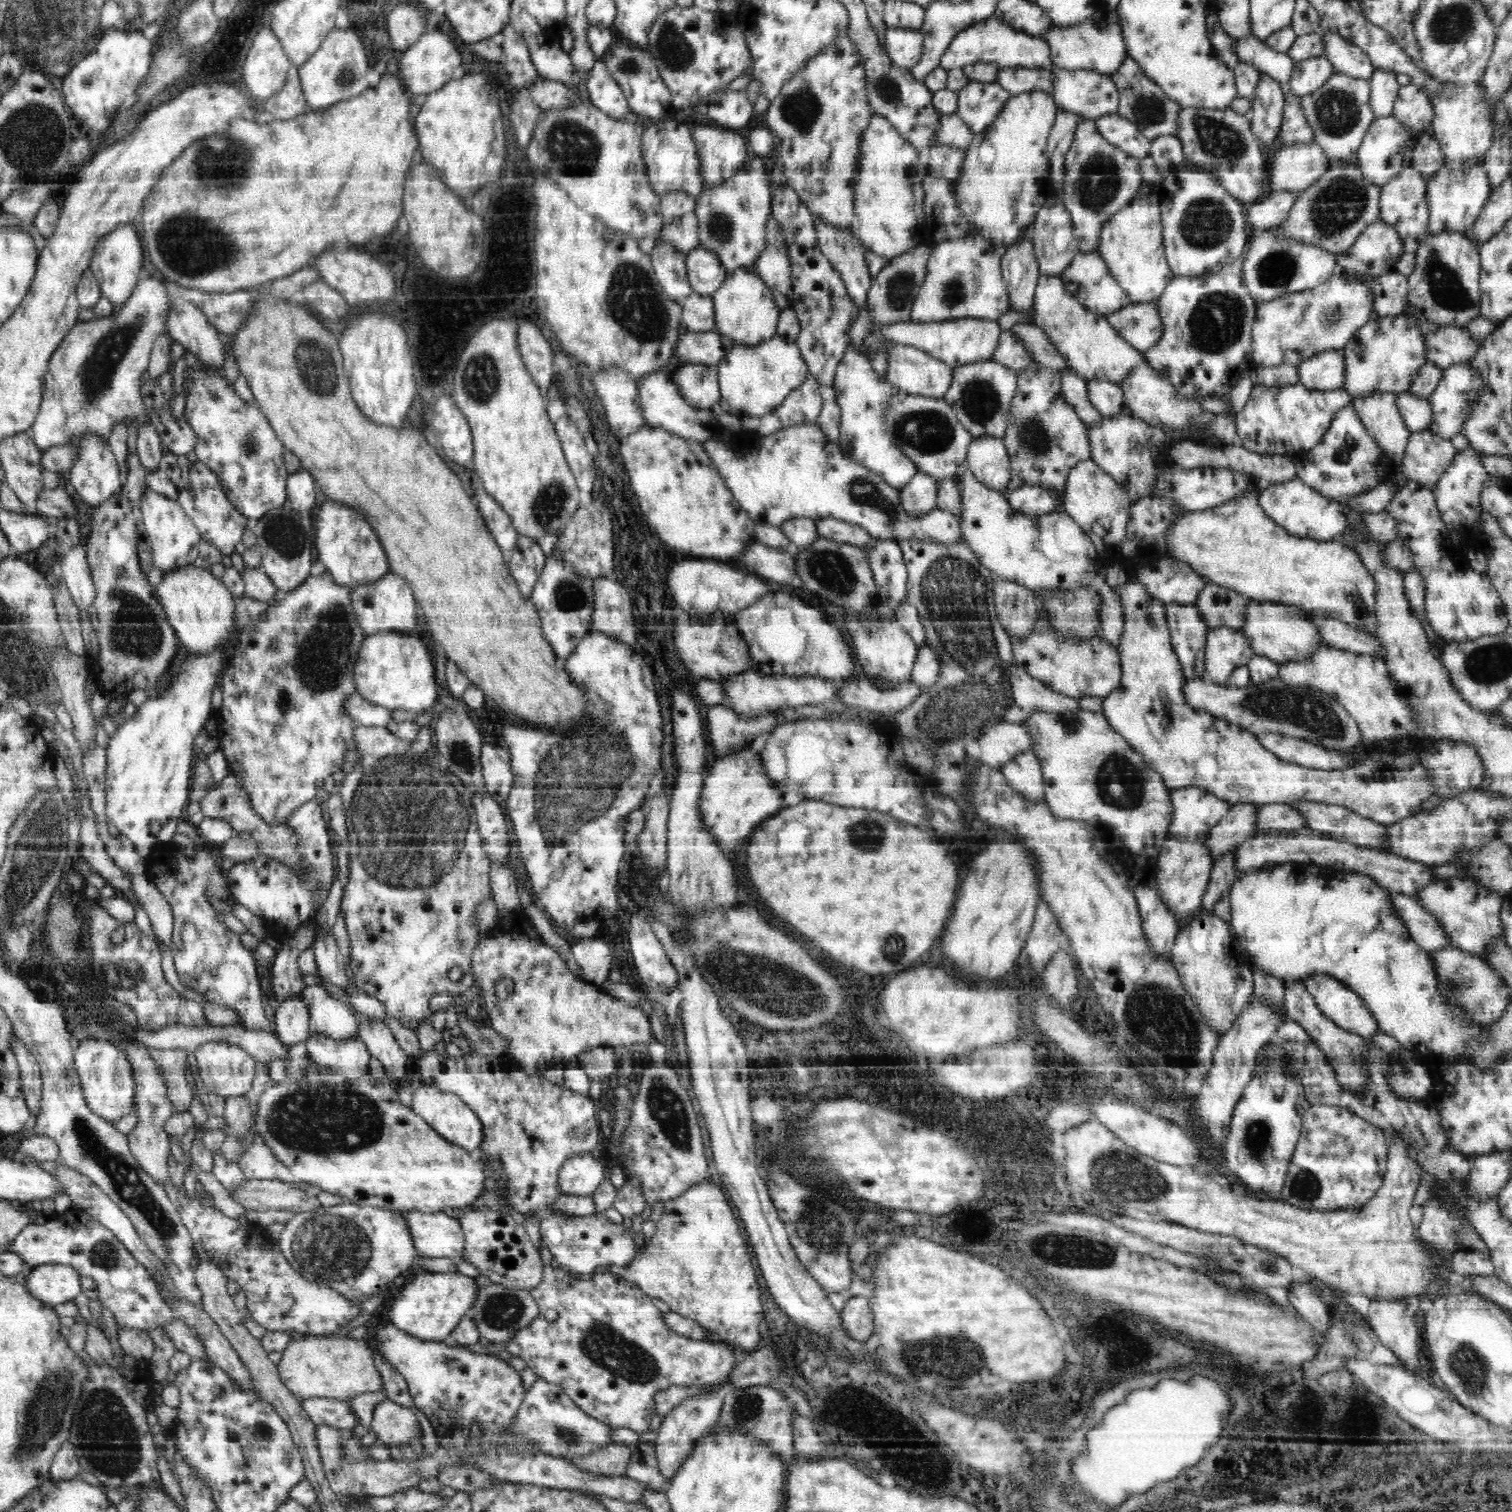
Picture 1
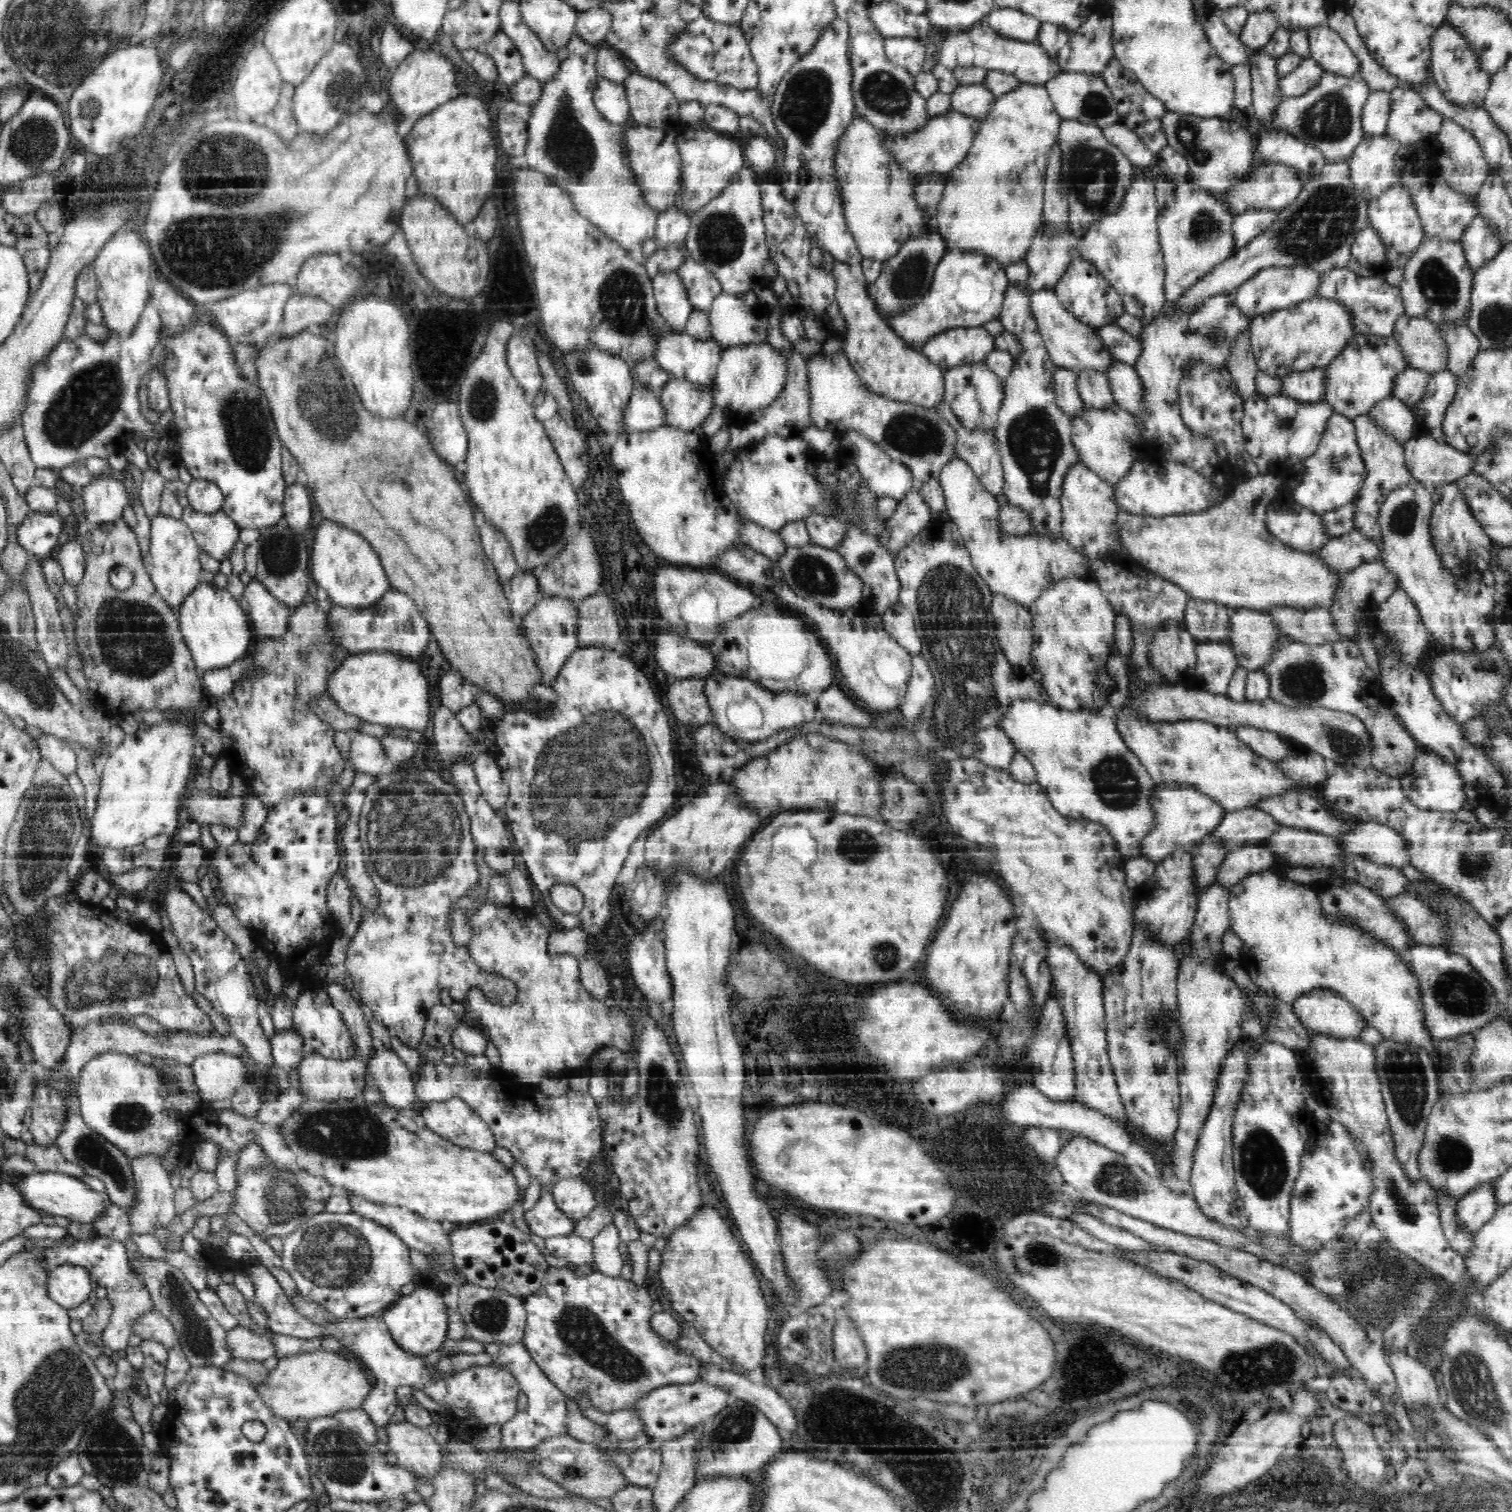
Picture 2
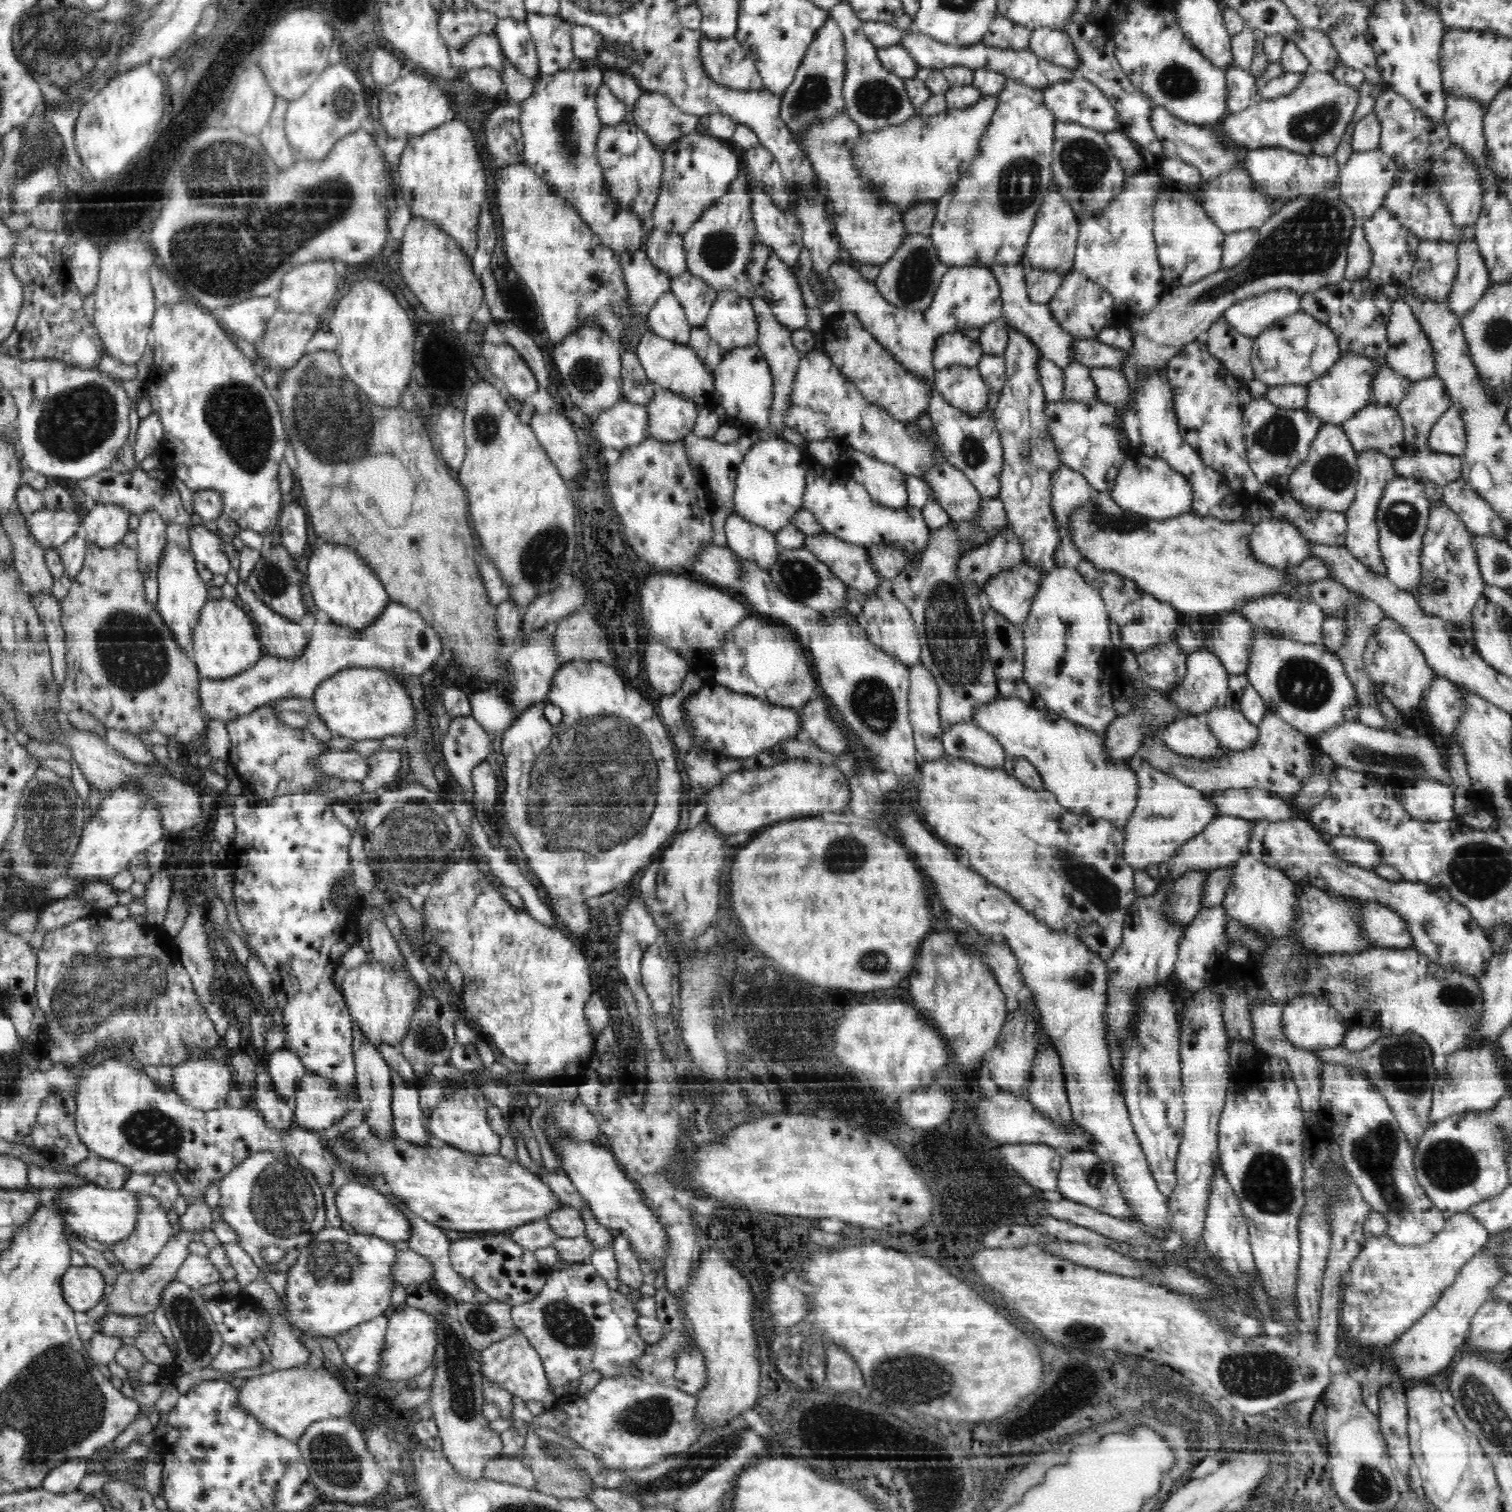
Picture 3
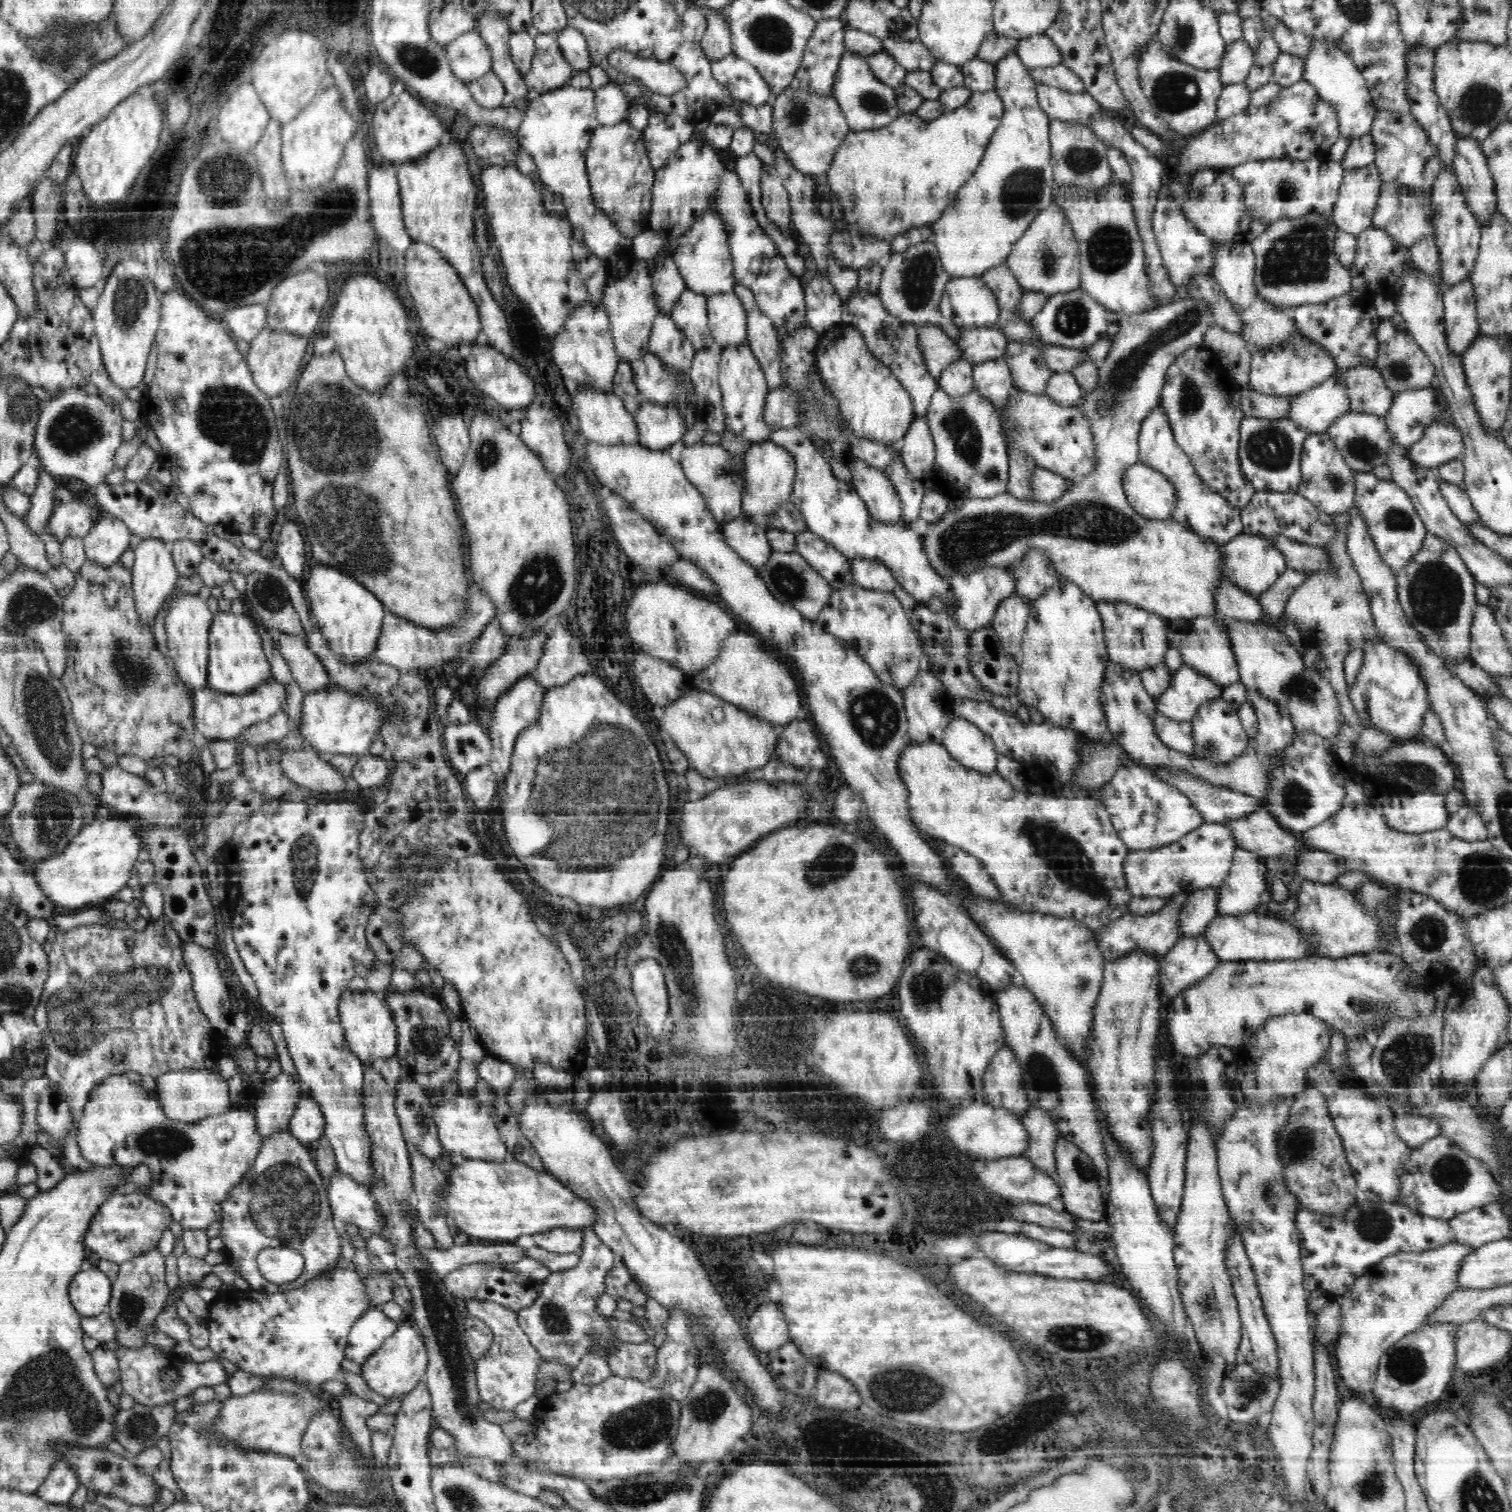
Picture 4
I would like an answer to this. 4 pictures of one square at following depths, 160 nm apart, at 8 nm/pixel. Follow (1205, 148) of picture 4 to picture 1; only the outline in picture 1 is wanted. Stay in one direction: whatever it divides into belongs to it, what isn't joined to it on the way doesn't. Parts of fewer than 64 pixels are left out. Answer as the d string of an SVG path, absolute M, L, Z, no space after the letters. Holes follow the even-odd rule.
M1335 73L1324 87L1301 97L1302 109L1314 132L1315 140L1322 145L1332 164L1354 161L1366 132L1375 122L1375 114L1369 102L1370 90L1368 79Z

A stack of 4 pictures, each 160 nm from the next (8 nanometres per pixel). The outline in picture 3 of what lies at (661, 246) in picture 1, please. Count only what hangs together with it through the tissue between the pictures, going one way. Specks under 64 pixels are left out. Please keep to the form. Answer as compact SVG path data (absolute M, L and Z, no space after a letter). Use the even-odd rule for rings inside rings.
M672 291L665 292L650 307L648 316L648 330L670 340L673 344L688 346L690 323L686 320L686 311L678 302L678 297Z

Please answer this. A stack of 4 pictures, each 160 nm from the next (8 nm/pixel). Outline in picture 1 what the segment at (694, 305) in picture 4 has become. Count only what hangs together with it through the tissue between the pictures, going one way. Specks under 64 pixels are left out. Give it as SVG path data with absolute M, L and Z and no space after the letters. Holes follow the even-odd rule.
M700 246L686 254L686 268L692 290L699 295L712 296L728 275L718 255Z

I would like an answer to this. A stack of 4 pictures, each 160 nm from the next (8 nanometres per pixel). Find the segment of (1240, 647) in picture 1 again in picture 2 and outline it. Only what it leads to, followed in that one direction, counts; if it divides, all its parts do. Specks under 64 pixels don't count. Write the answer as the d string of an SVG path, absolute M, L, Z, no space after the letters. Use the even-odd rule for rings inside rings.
M1198 643L1195 669L1196 675L1202 679L1203 690L1212 695L1226 695L1238 667L1230 643Z

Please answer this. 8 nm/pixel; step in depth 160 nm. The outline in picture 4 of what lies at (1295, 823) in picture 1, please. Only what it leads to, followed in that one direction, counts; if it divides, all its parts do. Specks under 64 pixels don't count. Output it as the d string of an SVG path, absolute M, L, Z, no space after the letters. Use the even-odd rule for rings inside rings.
M1204 821L1198 828L1189 832L1180 840L1149 851L1128 851L1122 872L1126 877L1126 886L1132 897L1160 897L1169 899L1182 893L1190 896L1194 891L1208 888L1219 888L1224 884L1235 859L1241 856L1234 839L1231 838L1230 827L1224 823Z

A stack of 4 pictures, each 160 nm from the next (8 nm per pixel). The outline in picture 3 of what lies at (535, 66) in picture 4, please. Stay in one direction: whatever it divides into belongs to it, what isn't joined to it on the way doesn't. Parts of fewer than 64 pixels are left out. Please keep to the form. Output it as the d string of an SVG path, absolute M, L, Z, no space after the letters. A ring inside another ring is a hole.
M527 14L525 23L536 45L539 73L556 75L576 64L572 46L572 22L558 15Z

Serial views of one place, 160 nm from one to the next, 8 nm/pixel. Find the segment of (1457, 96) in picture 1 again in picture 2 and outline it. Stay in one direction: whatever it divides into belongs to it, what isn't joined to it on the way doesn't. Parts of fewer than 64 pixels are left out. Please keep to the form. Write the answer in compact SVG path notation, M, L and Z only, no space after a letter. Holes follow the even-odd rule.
M1448 118L1442 120L1442 126L1440 126L1436 141L1438 150L1436 172L1448 181L1448 185L1453 190L1460 192L1463 196L1475 202L1482 184L1485 183L1485 178L1491 172L1491 168L1484 158L1480 143L1477 142L1474 134L1463 128L1457 121L1449 120Z

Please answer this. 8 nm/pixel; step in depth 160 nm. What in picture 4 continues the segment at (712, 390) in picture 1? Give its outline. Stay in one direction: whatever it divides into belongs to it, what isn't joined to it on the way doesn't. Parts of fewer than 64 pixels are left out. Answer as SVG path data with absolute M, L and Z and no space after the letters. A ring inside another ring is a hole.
M644 400L635 417L639 444L652 450L662 450L678 444L686 430L686 421L673 403L662 405Z

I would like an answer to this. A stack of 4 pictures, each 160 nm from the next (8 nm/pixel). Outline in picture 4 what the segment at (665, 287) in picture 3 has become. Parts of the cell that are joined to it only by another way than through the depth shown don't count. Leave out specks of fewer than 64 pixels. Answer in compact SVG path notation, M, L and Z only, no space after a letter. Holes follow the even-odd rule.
M633 258L628 276L610 276L608 283L603 285L602 305L608 313L615 350L622 362L632 363L650 353L650 333L654 319L658 316L650 269L649 262Z

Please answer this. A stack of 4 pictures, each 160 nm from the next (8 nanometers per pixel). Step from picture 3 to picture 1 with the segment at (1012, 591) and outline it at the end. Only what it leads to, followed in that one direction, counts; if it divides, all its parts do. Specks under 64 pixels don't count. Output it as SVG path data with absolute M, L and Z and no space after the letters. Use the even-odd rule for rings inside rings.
M966 462L958 466L953 480L958 483L962 502L959 527L964 542L994 575L994 580L1015 581L1036 594L1044 590L1078 588L1080 584L1089 585L1099 592L1108 587L1108 559L1098 555L1091 538L1066 511L1061 509L1038 518L1018 514L1010 507L1007 495L982 484Z

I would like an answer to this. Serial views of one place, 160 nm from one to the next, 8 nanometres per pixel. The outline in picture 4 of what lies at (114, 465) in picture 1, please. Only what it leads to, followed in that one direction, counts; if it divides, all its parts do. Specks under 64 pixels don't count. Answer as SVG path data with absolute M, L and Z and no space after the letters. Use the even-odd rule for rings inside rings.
M101 515L84 536L83 546L90 566L112 568L129 548L133 533L119 518Z

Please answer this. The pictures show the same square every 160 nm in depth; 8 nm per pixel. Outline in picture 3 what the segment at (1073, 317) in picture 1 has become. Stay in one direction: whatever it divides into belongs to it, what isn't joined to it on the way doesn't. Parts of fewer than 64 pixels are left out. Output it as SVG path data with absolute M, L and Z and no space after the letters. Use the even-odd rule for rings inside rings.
M1020 263L993 265L990 267L994 277L998 279L1000 285L1002 314L1001 318L1007 326L1014 327L1014 331L1022 332L1023 336L1030 340L1034 346L1038 347L1038 351L1043 358L1052 360L1061 369L1068 368L1074 363L1074 349L1075 340L1068 336L1066 331L1056 323L1054 315L1050 312L1050 305L1042 303L1034 303L1028 297L1028 291L1025 279L1024 266Z

